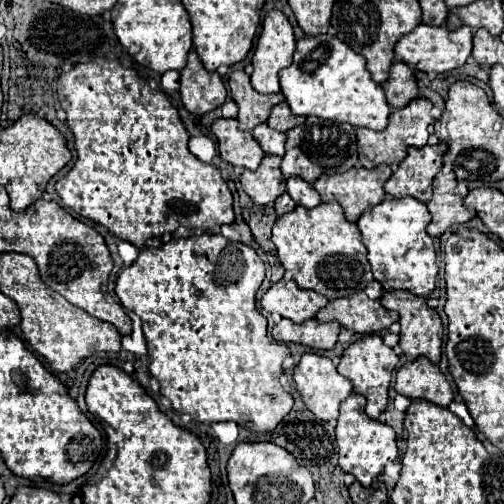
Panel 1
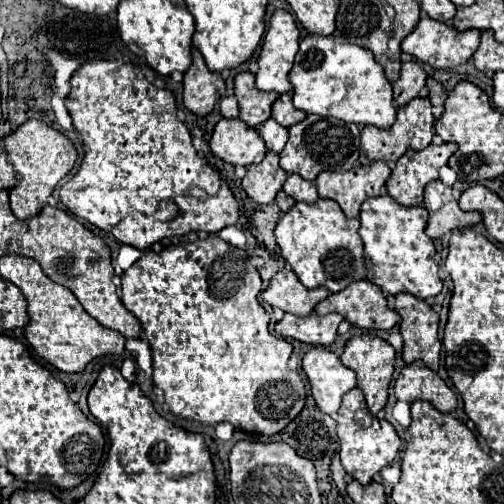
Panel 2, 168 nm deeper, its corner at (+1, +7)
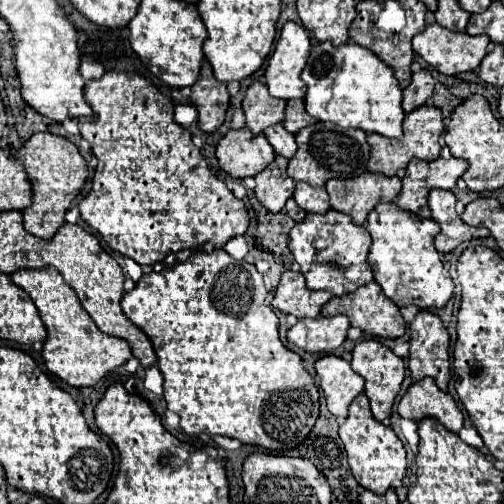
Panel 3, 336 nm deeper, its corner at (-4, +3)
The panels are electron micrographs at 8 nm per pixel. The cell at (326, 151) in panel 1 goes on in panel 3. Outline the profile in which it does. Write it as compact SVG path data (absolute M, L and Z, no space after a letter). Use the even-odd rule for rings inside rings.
M318 121L314 125L304 127L296 135L298 151L294 159L290 159L288 175L294 181L306 181L310 185L326 185L328 179L334 177L356 177L366 171L366 163L370 157L370 145L366 143L366 133L360 129L342 129L334 123Z

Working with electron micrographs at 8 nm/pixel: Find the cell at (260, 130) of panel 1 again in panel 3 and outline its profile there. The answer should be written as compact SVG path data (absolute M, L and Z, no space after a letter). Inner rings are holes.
M272 125L264 131L266 139L270 141L270 145L274 147L276 155L282 155L282 157L288 157L292 159L294 153L296 153L296 141L294 141L294 135L290 135L284 125Z

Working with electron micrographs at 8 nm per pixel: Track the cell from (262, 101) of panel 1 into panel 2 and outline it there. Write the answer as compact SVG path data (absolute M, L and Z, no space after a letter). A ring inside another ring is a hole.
M241 71L235 77L235 97L239 101L239 119L249 127L255 127L271 117L271 105L279 97L271 91L259 91L255 87L255 77L249 71Z

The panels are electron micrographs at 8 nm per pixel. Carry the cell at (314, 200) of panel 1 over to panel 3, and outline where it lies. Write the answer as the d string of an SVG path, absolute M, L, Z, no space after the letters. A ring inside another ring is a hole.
M296 183L294 201L306 213L326 213L330 209L328 193L324 187L312 187L306 183Z

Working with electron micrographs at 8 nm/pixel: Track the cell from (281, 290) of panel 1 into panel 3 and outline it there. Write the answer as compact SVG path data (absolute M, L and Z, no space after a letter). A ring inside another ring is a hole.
M284 271L280 277L280 283L274 291L272 307L282 313L292 313L298 319L302 317L318 317L324 303L328 303L332 295L326 291L310 291L304 285L302 273L296 271Z

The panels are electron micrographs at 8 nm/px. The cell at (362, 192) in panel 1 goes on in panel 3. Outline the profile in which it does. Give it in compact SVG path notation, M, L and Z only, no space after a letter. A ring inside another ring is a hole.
M362 173L354 179L332 179L326 183L330 205L354 219L356 225L364 225L370 209L382 201L394 201L402 189L398 177L386 177L380 173Z

